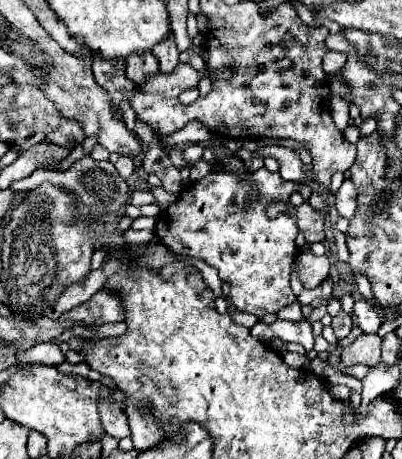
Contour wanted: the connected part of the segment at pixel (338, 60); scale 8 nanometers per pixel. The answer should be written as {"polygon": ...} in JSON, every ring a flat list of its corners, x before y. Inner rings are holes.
{"polygon":[[327,52,323,58,323,70,327,76,335,76,343,68,345,62,347,62,345,52]]}

